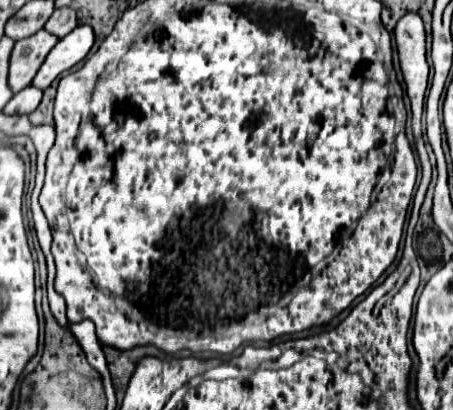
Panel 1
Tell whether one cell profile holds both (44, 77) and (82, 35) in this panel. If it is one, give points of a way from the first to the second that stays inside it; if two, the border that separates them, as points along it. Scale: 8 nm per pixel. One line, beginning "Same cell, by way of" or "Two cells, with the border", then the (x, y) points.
Same cell, by way of (80, 46)

